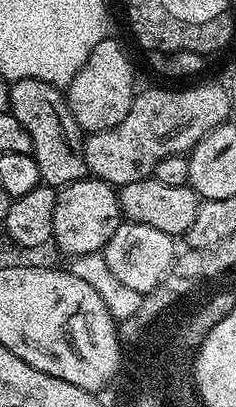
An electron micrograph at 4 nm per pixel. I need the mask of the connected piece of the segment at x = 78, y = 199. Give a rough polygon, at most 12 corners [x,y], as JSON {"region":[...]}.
{"region":[[87,179],[57,190],[52,245],[101,253],[123,223],[118,189]]}

